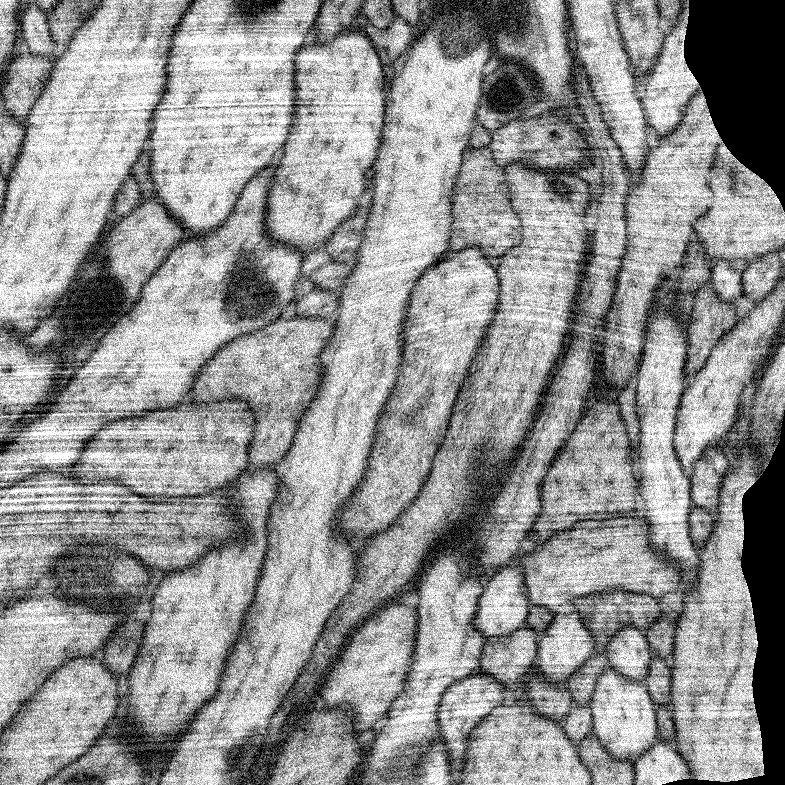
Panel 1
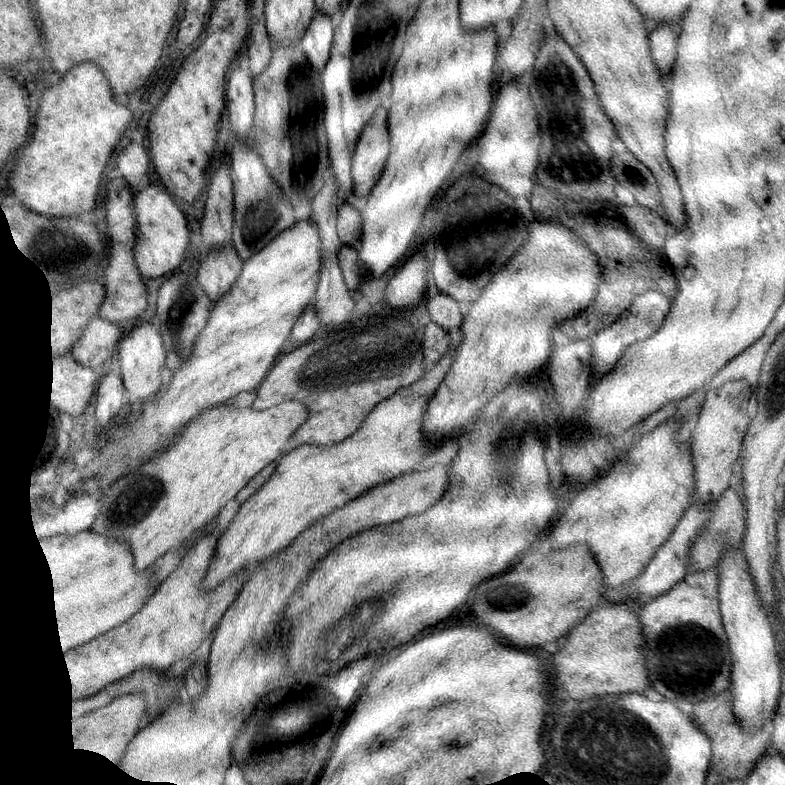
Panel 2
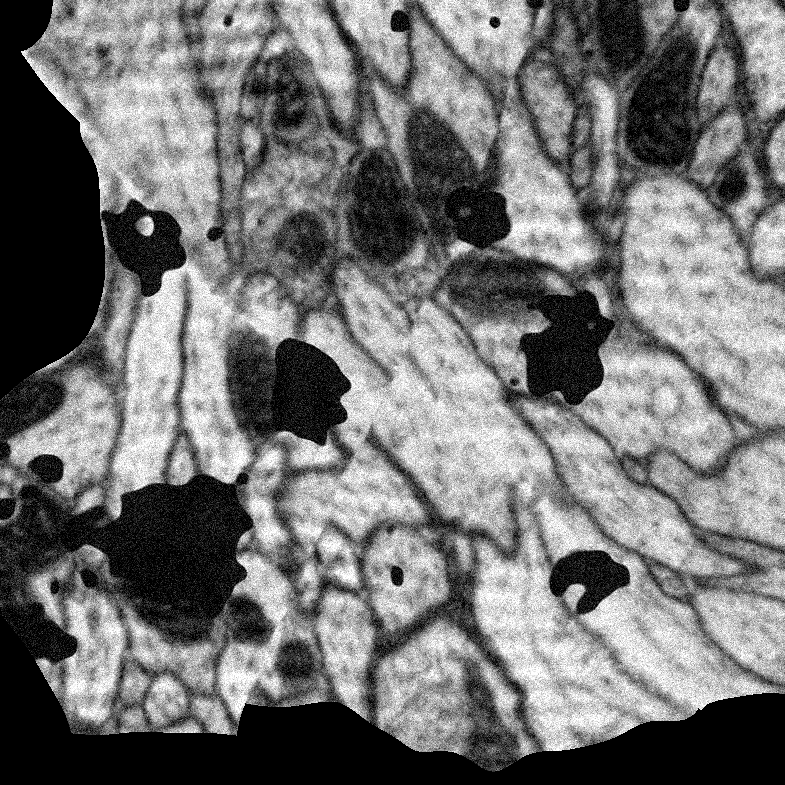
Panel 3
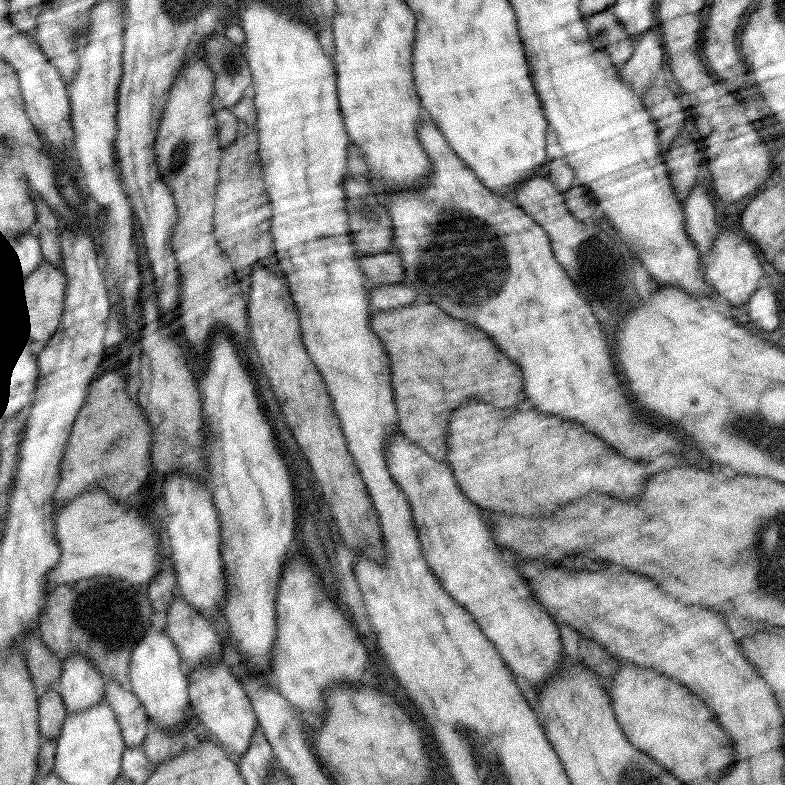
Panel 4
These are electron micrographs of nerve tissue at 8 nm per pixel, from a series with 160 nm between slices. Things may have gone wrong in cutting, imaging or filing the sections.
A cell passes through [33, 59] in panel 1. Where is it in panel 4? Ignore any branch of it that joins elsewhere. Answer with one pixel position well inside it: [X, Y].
[667, 113]

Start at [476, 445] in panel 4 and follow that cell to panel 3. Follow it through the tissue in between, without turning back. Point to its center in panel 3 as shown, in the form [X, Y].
[636, 401]

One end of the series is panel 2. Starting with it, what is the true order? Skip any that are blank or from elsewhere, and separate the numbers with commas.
2, 3, 4, 1

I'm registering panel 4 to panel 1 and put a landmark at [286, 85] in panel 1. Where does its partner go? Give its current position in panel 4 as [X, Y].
[430, 72]

